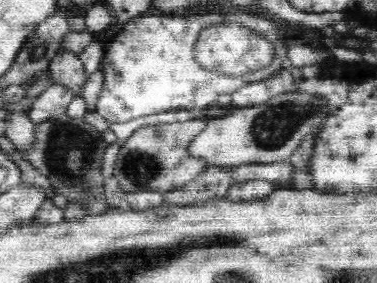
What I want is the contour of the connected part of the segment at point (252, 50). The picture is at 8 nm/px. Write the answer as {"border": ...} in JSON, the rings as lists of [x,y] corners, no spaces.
{"border":[[[219,25],[203,31],[197,41],[195,58],[207,68],[215,68],[229,74],[242,74],[247,70],[254,70],[269,65],[273,50],[264,39],[255,37],[248,29],[236,25]]]}

